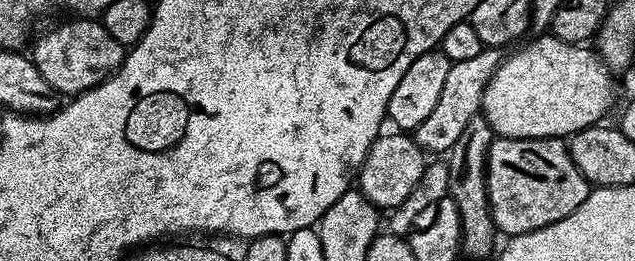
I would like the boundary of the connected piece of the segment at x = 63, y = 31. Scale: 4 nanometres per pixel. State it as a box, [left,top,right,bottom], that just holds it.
[32,18,127,98]

